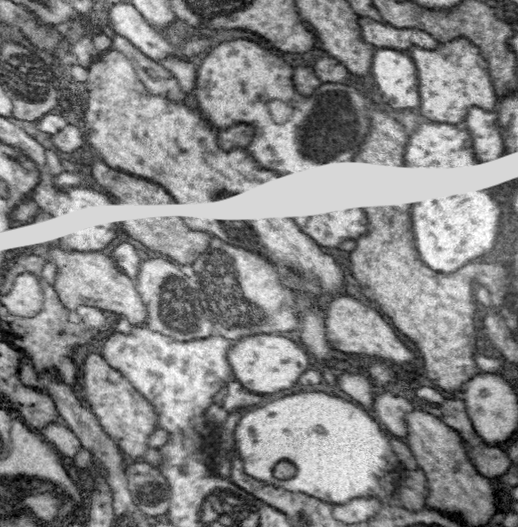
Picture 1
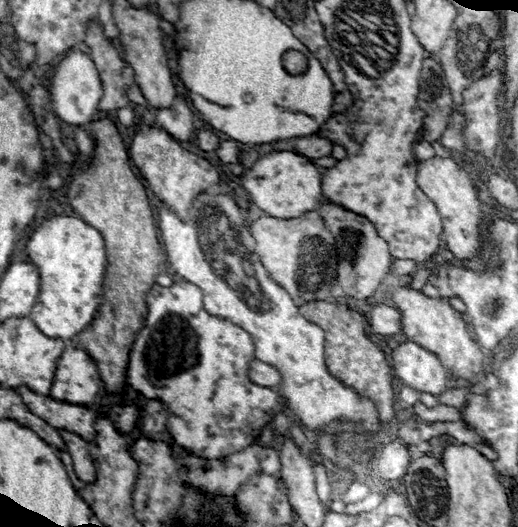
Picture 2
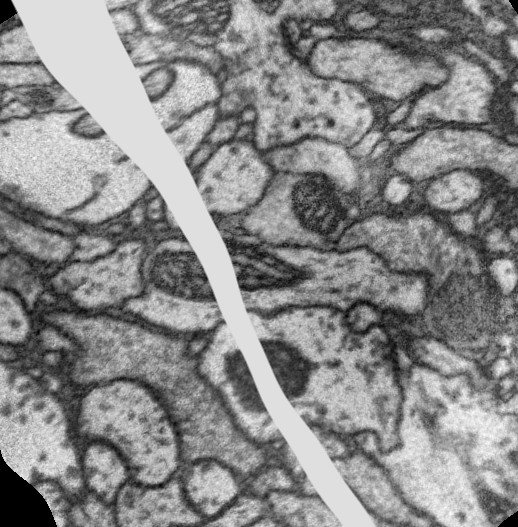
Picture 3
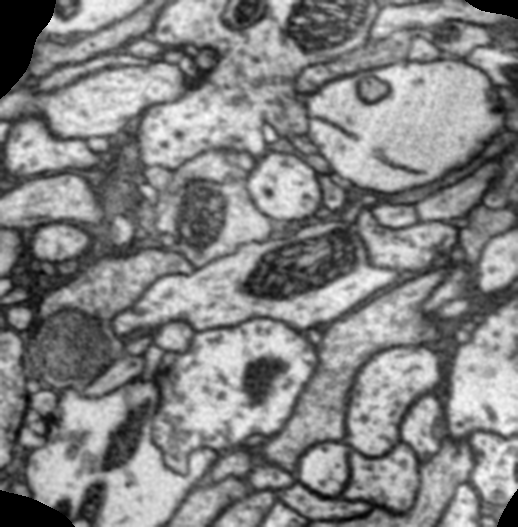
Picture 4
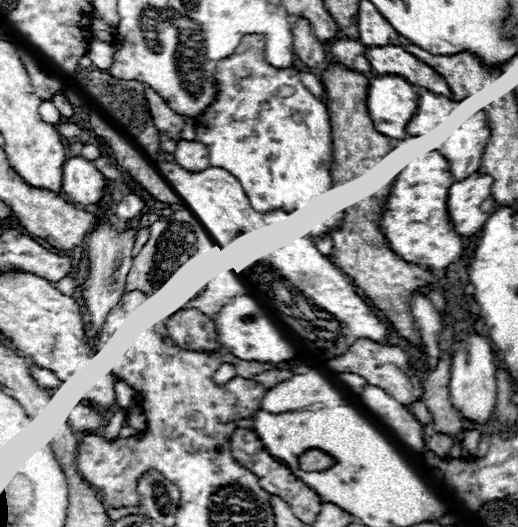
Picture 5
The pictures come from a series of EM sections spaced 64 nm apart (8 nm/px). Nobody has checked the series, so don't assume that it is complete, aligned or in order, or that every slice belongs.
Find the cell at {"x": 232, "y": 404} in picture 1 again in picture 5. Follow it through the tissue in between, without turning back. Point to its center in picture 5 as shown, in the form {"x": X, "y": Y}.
{"x": 272, "y": 377}

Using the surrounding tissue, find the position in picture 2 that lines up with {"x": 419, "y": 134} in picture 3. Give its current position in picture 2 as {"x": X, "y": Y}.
{"x": 442, "y": 305}

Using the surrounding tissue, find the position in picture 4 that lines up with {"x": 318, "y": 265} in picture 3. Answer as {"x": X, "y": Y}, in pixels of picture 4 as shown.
{"x": 215, "y": 283}

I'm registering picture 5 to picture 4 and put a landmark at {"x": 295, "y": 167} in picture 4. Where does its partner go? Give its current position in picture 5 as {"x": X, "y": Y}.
{"x": 269, "y": 353}

